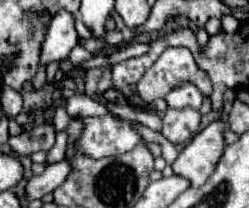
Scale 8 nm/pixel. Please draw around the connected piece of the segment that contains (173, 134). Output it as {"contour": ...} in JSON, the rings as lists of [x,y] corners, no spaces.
{"contour":[[[168,108],[168,110],[162,114],[162,122],[164,122],[162,134],[164,134],[172,144],[188,142],[188,140],[192,140],[194,134],[198,132],[200,114],[198,114],[198,110],[194,110],[194,108],[184,108],[184,110],[172,110],[172,108]]]}

